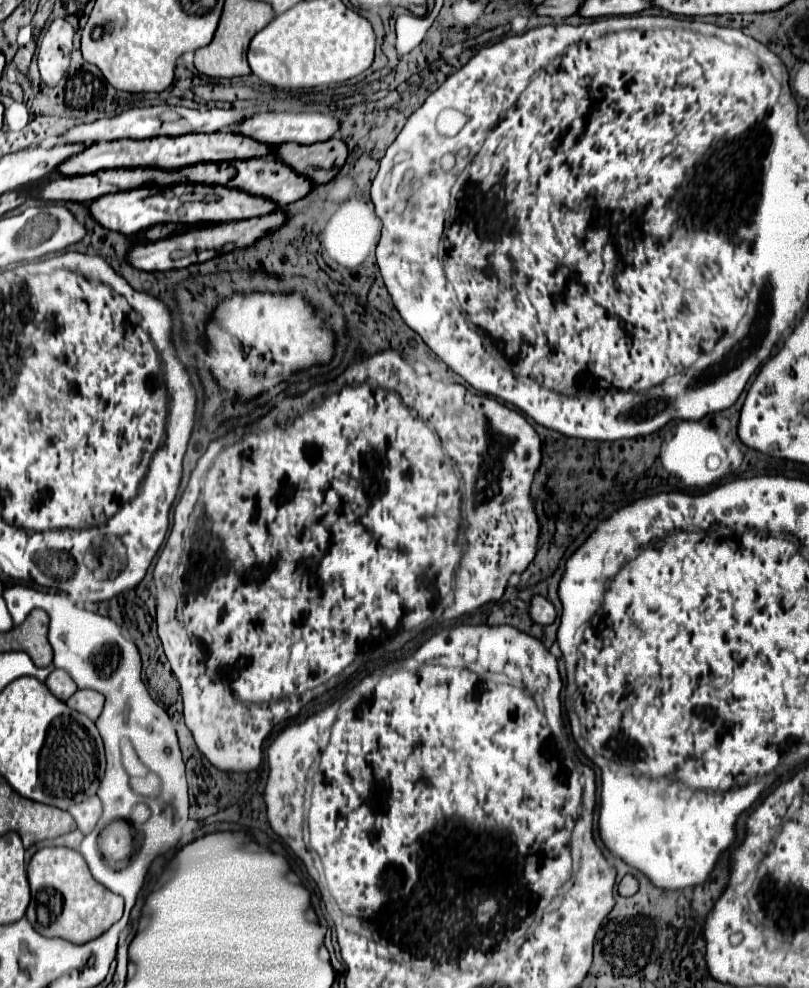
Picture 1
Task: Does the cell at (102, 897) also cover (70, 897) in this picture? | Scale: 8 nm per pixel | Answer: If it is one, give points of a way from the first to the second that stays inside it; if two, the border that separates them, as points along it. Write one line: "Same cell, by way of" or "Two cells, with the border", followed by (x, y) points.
Same cell, by way of (83, 906)

